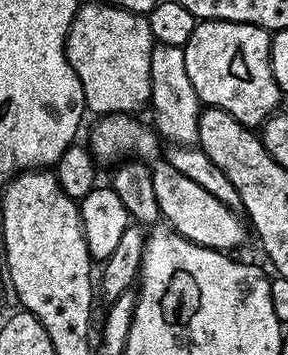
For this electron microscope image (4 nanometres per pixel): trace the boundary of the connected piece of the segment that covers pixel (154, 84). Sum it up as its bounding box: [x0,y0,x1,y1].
[150,43,200,147]

